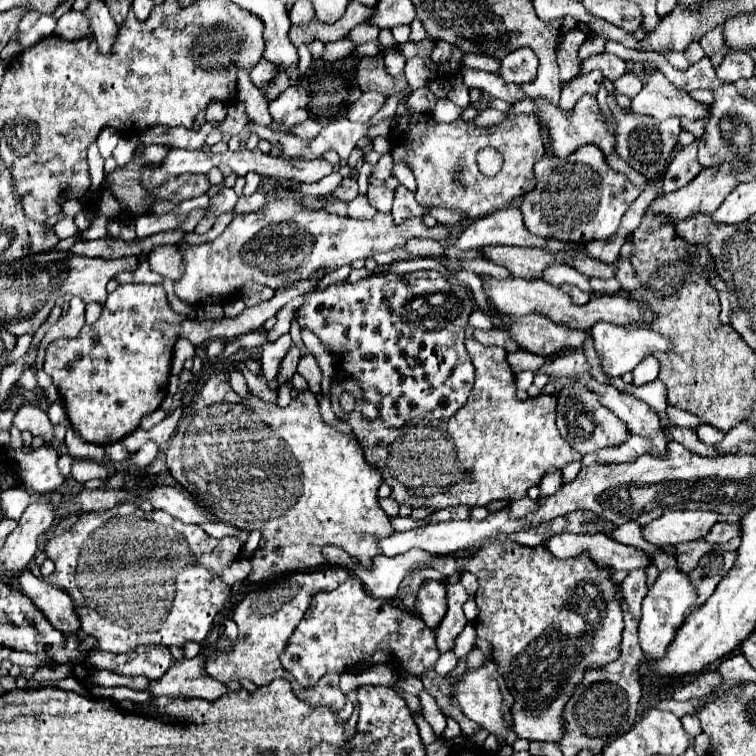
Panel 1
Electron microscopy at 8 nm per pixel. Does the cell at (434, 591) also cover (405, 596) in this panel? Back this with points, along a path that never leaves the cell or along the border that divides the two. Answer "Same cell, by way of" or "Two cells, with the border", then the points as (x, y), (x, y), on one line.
Two cells, with the border (417, 615), (416, 608), (414, 607), (414, 601), (416, 601), (416, 595), (419, 591), (419, 588), (421, 587), (421, 584), (428, 579), (439, 579)

